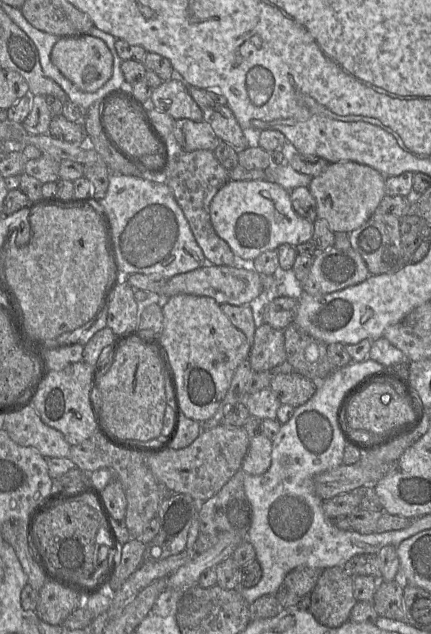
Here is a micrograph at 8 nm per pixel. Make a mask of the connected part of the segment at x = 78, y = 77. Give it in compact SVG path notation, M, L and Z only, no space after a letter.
M91 35L59 38L51 51L51 62L77 88L84 92L96 92L111 78L113 56L107 44Z

